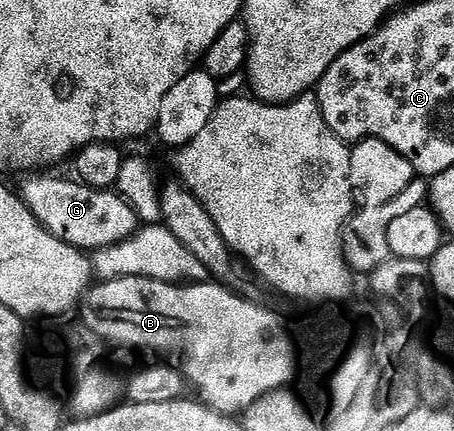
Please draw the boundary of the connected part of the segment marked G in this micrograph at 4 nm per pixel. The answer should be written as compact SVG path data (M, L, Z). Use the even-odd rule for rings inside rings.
M50 175L23 176L26 178L22 181L20 196L23 203L32 211L32 215L36 215L39 223L43 225L49 233L56 235L56 239L60 239L64 243L68 243L72 247L83 251L97 251L120 243L138 231L140 222L138 216L135 214L134 208L132 208L117 191L93 189L85 185L83 181L77 179L71 179L71 181L69 181L66 177L46 176Z

